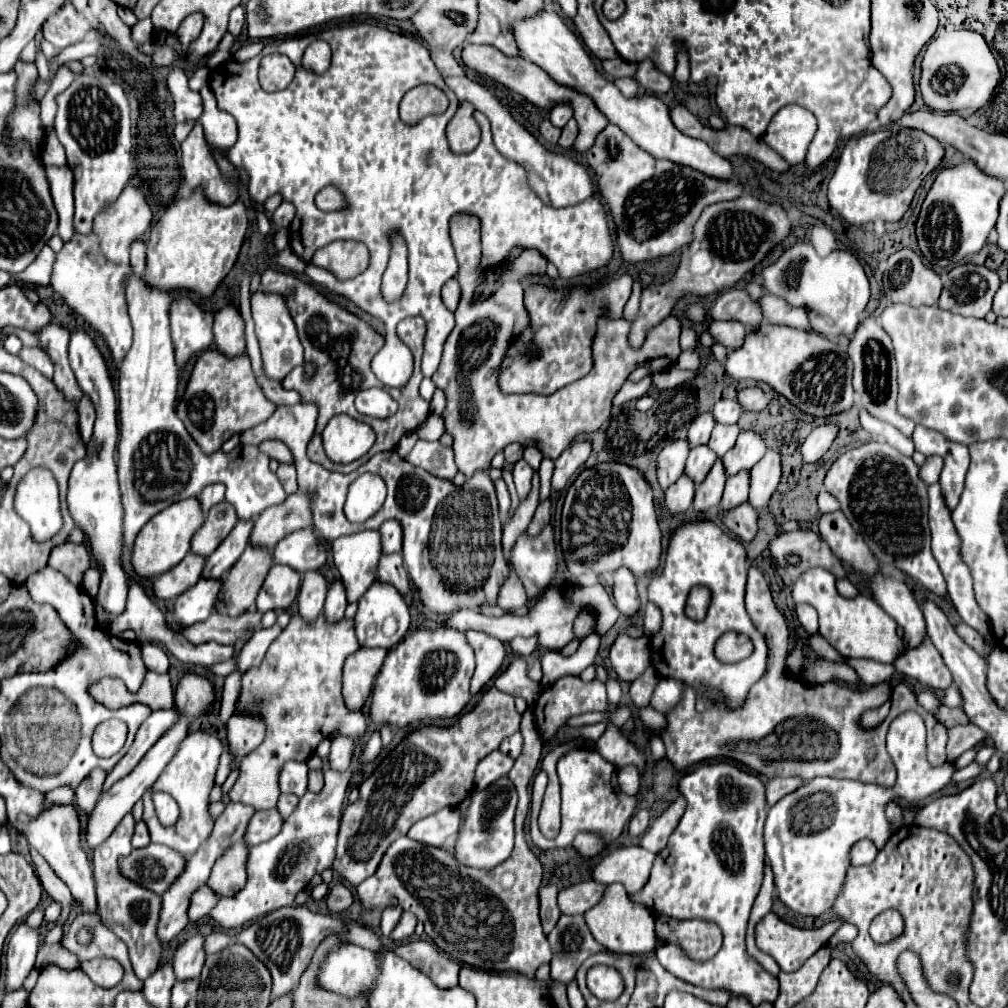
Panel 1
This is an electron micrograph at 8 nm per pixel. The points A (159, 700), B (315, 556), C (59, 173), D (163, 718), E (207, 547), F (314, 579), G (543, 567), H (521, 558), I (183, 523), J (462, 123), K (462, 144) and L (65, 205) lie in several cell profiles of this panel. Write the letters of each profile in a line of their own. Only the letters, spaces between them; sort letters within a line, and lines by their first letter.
A
B
C L
D
E
F
G H
I
J K

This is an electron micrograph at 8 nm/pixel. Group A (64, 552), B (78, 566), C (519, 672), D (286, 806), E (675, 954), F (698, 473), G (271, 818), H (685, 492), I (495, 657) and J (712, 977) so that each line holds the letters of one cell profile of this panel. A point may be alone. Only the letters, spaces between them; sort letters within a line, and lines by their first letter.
A B
C
D
E J
F
G
H
I

